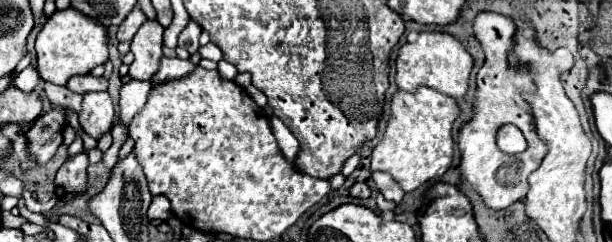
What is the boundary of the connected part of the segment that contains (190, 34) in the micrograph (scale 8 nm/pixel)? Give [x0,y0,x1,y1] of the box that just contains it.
[178,21,202,53]

